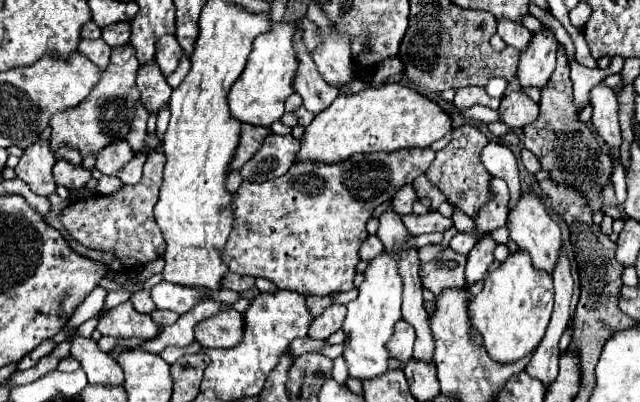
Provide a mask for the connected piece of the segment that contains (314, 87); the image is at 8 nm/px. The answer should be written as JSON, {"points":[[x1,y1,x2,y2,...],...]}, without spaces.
{"points":[[295,34,295,48,299,52,299,76,295,76,295,92,301,94,303,98,303,106,313,112,319,114,325,108,331,106,331,102,339,96,337,88,331,88,317,72,315,72,315,64,311,60,311,56,307,54,307,50,303,48,301,42,301,34]]}

